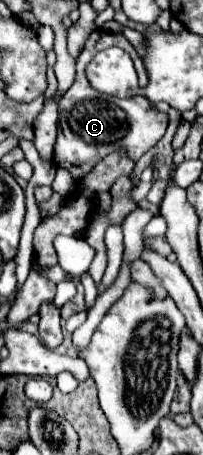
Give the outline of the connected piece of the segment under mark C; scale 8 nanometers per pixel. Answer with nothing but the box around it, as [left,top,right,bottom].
[53,29,169,181]

